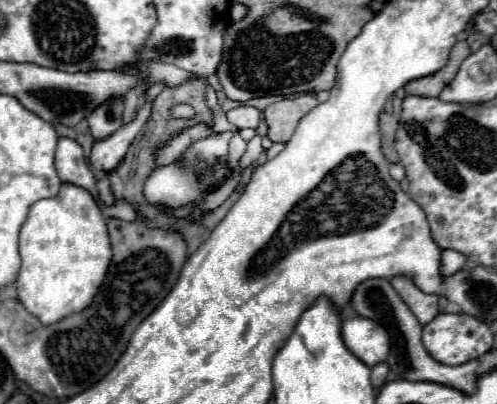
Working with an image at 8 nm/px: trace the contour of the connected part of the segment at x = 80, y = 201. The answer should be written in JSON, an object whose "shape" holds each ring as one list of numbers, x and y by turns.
{"shape":[[63,183,59,195,53,199,41,199,29,209,29,217,21,227,19,235,19,253,21,253,21,271,17,277,17,295,19,301,37,317,43,325,53,325,81,309,87,309,101,287,105,273,111,263,111,243,107,233,107,219,97,207,89,191,77,185]]}

